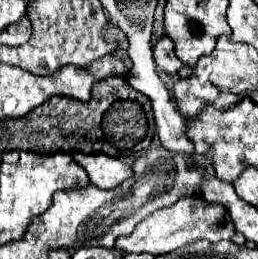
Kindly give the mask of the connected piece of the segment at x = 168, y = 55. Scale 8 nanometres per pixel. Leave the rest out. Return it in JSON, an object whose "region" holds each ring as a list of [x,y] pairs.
{"region":[[[162,37],[156,45],[154,45],[154,59],[156,65],[166,71],[166,73],[176,73],[182,67],[182,61],[176,57],[174,53],[174,43],[170,37]]]}

